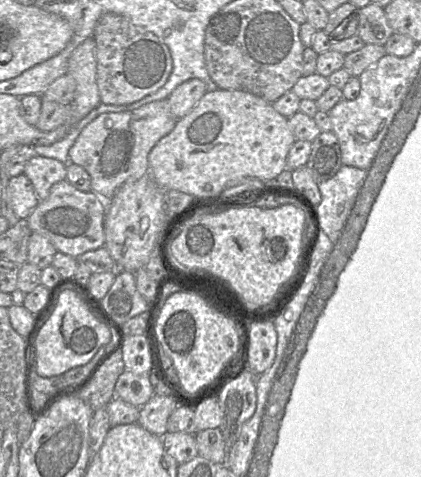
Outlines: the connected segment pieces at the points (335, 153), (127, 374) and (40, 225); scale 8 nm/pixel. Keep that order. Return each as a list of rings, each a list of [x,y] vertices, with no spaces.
[[[332,131],[321,132],[311,143],[311,153],[306,166],[319,184],[332,178],[343,166],[341,149]]]
[[[125,369],[116,381],[114,398],[120,398],[137,408],[143,407],[153,395],[148,375],[137,375]]]
[[[66,179],[55,183],[46,199],[40,200],[27,218],[32,232],[49,240],[57,252],[74,258],[104,246],[104,218],[107,202],[93,191],[83,192],[73,187]]]

